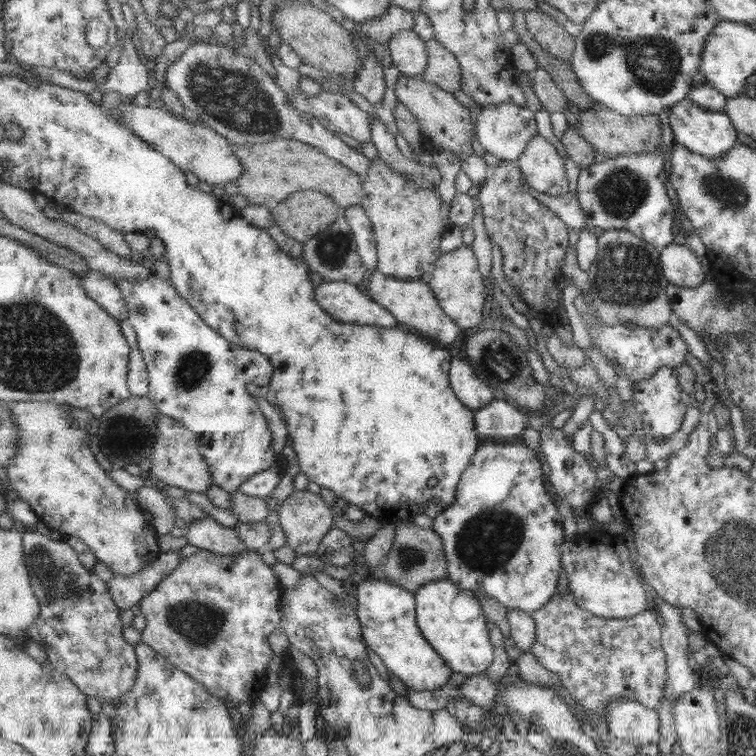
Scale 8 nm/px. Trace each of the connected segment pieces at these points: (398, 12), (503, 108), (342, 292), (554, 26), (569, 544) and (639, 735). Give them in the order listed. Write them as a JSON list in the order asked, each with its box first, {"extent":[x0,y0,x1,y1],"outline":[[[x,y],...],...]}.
[{"extent":[342,5,415,44],"outline":[[[391,5],[383,16],[371,19],[369,22],[355,22],[349,18],[343,19],[342,25],[352,34],[361,31],[367,38],[381,44],[389,44],[397,33],[411,30],[415,26],[414,13],[405,7]]]},{"extent":[476,103,538,161],"outline":[[[512,103],[482,108],[476,118],[477,137],[481,146],[486,152],[503,161],[519,160],[525,154],[525,150],[528,149],[533,138],[538,134],[535,112]]]},{"extent":[316,281,400,326],"outline":[[[323,281],[316,286],[316,301],[333,318],[343,323],[363,326],[400,326],[398,318],[369,294],[359,291],[356,284],[343,281]]]},{"extent":[526,8,576,61],"outline":[[[537,8],[526,11],[526,21],[537,42],[549,54],[571,61],[576,47],[576,37],[571,36],[555,18]]]},{"extent":[562,526,645,619],"outline":[[[601,526],[588,530],[586,533],[577,533],[572,539],[565,540],[562,553],[564,571],[569,581],[569,591],[573,594],[573,600],[584,610],[601,618],[627,619],[637,617],[645,611],[645,592],[637,580],[637,573],[629,560],[629,548],[625,541],[615,539],[615,534],[610,534],[609,529]]]},{"extent":[603,698,660,747],"outline":[[[618,698],[610,702],[603,717],[611,735],[621,740],[638,747],[659,741],[660,724],[656,709],[641,706],[633,699]]]}]

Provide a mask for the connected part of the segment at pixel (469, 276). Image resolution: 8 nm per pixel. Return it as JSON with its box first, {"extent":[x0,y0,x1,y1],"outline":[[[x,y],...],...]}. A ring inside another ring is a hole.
{"extent":[430,246,485,329],"outline":[[[461,246],[458,250],[443,253],[436,262],[436,269],[432,272],[430,285],[444,307],[444,311],[463,329],[479,326],[483,322],[483,308],[485,308],[485,282],[477,266],[476,252],[471,246]]]}

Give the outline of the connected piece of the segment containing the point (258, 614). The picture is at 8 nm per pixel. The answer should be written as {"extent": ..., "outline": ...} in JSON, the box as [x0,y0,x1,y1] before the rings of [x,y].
{"extent":[139,549,284,704],"outline":[[[200,549],[199,552],[193,553],[188,557],[181,559],[181,564],[168,574],[161,583],[155,588],[155,591],[146,595],[139,608],[141,615],[147,619],[147,625],[142,632],[142,642],[152,647],[158,654],[164,655],[176,668],[185,671],[191,678],[197,679],[211,694],[217,695],[221,700],[228,698],[238,704],[243,702],[253,703],[259,697],[259,694],[265,690],[265,686],[272,682],[273,677],[267,672],[267,667],[271,658],[274,656],[273,648],[269,644],[269,636],[273,630],[279,630],[284,614],[282,610],[283,589],[273,572],[271,565],[267,564],[262,554],[253,549],[248,549],[246,552],[239,552],[233,556],[223,556],[205,549]]]}

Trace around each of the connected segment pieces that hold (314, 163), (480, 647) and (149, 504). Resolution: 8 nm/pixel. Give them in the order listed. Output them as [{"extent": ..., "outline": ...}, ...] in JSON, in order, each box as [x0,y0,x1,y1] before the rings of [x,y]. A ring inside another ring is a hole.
[{"extent":[235,139,364,209],"outline":[[[278,139],[277,141],[263,144],[245,144],[237,147],[235,152],[245,168],[243,177],[235,182],[235,186],[253,204],[262,205],[265,202],[271,202],[271,200],[280,203],[291,197],[293,193],[309,189],[328,194],[343,209],[361,205],[361,201],[364,200],[364,183],[360,175],[357,172],[353,172],[353,170],[349,170],[347,166],[343,166],[336,158],[331,158],[308,143],[293,139]]]},{"extent":[416,578,496,677],"outline":[[[449,578],[431,581],[416,594],[417,623],[433,649],[455,672],[467,677],[487,673],[495,663],[496,647],[488,628],[488,619],[476,594],[457,586]]]},{"extent":[135,486,176,535],"outline":[[[142,486],[135,496],[141,509],[151,512],[154,516],[153,525],[156,532],[166,535],[173,530],[175,525],[176,510],[170,498],[161,490],[151,486]]]}]

